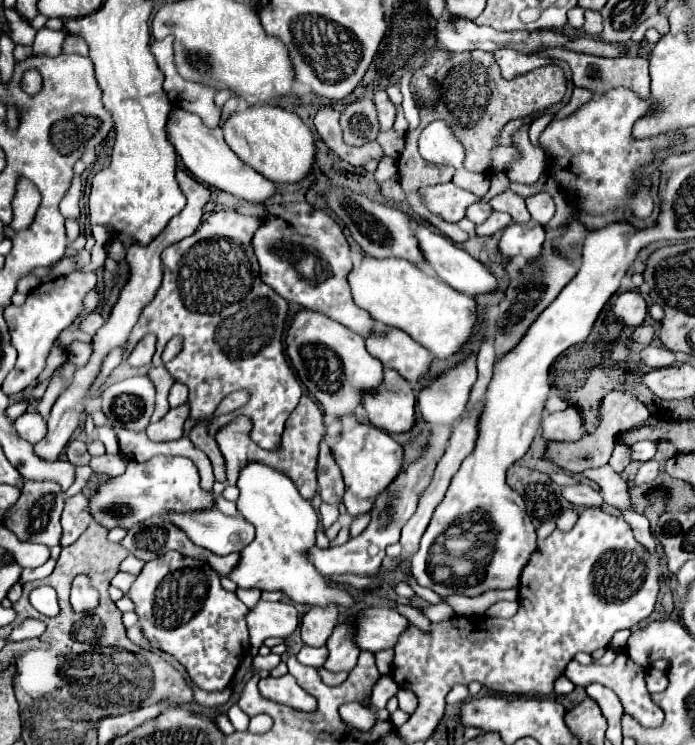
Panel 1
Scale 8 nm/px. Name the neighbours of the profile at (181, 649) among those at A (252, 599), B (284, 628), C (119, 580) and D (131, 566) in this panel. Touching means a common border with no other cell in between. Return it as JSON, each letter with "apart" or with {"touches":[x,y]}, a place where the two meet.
{"A":{"touches":[241,600]},"B":{"touches":[248,631]},"C":{"touches":[131,585]},"D":{"touches":[141,569]}}

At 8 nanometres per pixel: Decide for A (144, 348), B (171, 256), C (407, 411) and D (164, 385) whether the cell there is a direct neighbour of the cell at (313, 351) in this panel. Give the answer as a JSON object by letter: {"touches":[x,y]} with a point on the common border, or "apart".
{"A":"apart","B":{"touches":[289,362]},"C":{"touches":[373,390]},"D":"apart"}

